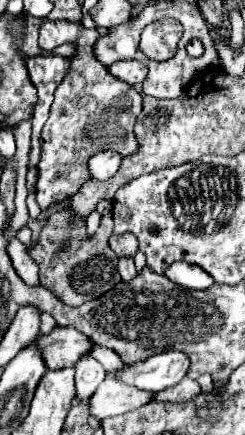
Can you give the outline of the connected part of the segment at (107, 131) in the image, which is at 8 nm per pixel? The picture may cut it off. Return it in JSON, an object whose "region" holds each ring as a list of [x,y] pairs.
{"region":[[[45,20],[39,30],[42,49],[56,48],[69,42],[77,46],[75,54],[69,58],[69,70],[55,90],[55,102],[41,132],[41,162],[35,194],[43,212],[57,202],[69,200],[87,182],[87,162],[93,154],[115,150],[121,156],[127,156],[137,150],[133,124],[141,112],[141,94],[129,84],[113,78],[105,66],[99,66],[99,62],[91,58],[91,46],[97,38],[99,34],[95,28],[89,30],[83,24],[69,20]]]}

